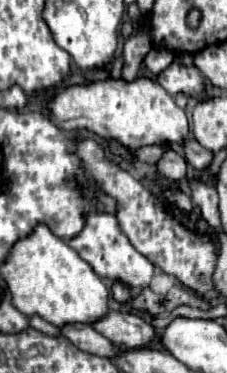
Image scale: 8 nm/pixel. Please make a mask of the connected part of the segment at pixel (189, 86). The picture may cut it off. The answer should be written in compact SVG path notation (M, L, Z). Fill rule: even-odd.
M172 62L170 68L162 70L156 76L156 80L172 96L178 94L178 92L184 92L186 96L192 96L192 98L206 98L204 76L200 74L200 70L196 66L186 68L182 64L178 64L178 62Z

